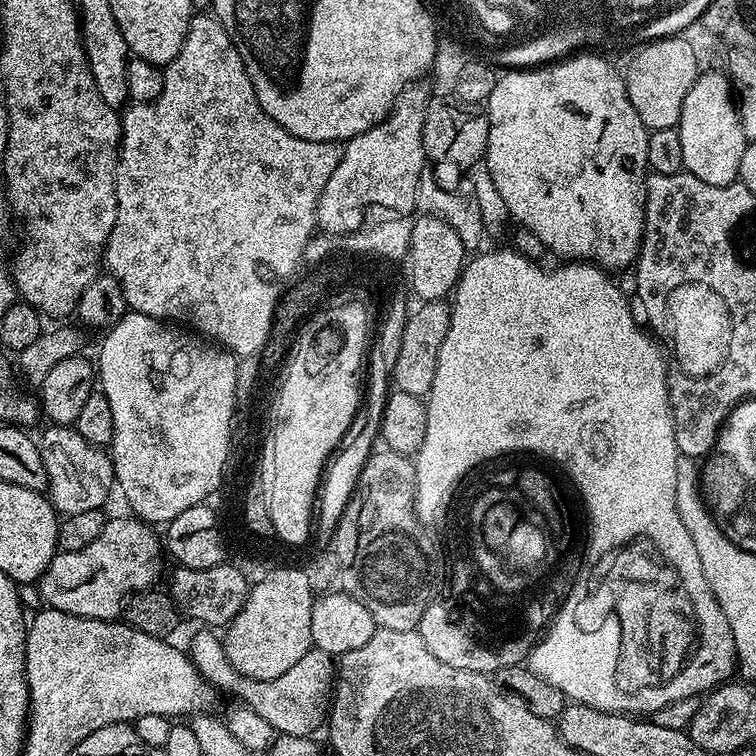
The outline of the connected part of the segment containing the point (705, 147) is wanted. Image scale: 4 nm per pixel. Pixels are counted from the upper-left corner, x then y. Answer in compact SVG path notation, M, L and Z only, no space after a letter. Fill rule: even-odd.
M701 71L697 75L694 86L690 86L690 94L686 94L686 102L682 102L678 127L682 138L684 171L702 178L702 182L710 182L710 186L726 186L739 177L746 141L734 93L723 71Z

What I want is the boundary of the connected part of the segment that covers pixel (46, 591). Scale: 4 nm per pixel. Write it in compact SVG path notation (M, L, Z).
M124 516L117 520L105 519L102 534L98 534L90 546L73 552L57 551L38 581L43 603L66 614L115 621L133 593L151 589L160 576L162 540L145 521L131 519Z

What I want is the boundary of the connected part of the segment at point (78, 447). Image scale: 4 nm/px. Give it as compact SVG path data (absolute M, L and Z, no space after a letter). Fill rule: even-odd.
M52 424L48 426L48 429L45 430L41 436L38 436L38 443L40 446L40 457L42 458L42 466L46 470L46 474L48 475L48 486L46 489L46 495L49 500L52 501L53 508L56 509L57 513L61 517L65 516L73 516L74 514L82 514L85 510L101 510L105 507L104 503L108 500L108 495L111 494L112 488L114 492L114 485L116 484L116 471L114 470L114 466L112 465L112 457L109 455L107 451L103 447L97 446L95 444L91 444L90 442L86 442L86 438L82 438L82 434L78 434L78 430L75 426L65 426L62 424Z

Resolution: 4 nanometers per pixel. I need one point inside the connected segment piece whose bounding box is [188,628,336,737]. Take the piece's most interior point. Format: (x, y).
(295, 703)

